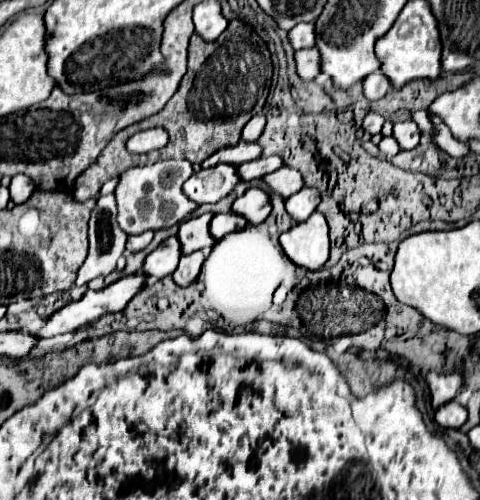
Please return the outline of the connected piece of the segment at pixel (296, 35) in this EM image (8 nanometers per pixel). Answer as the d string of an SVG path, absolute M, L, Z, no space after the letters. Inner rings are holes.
M299 23L289 31L289 39L293 49L315 47L315 25L313 23Z

